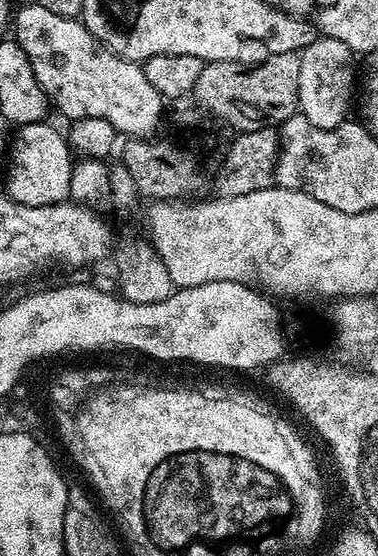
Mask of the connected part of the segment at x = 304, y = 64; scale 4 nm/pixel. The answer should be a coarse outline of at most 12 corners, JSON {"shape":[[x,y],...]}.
{"shape":[[315,37],[299,53],[299,115],[330,130],[349,119],[355,55]]}

